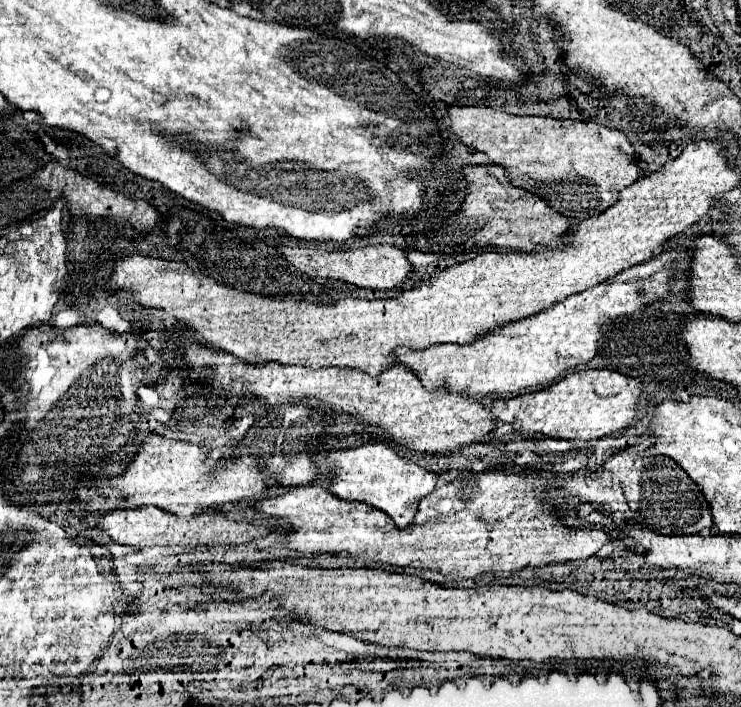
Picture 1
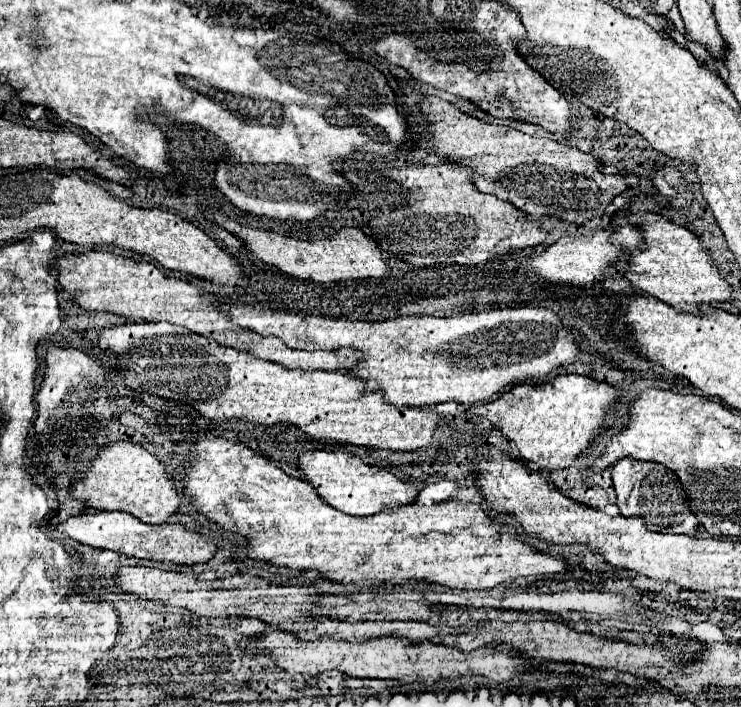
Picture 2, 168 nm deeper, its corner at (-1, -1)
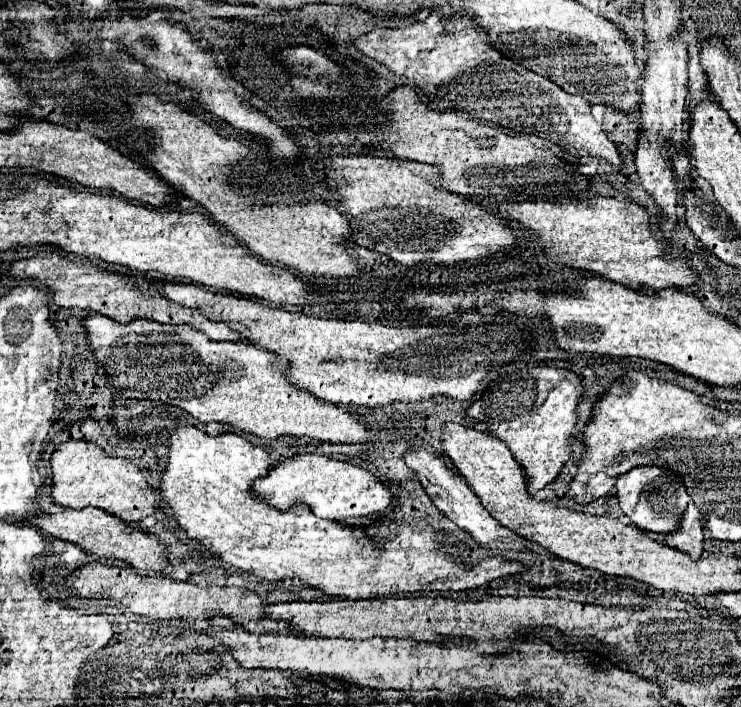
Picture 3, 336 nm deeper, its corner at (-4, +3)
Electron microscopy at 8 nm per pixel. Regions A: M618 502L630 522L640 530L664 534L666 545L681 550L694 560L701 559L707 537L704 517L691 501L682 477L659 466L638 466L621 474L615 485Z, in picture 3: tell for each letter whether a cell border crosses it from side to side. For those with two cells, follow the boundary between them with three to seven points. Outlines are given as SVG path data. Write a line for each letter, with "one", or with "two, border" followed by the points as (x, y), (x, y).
A: two, border (690, 500), (680, 517), (676, 529), (664, 534)

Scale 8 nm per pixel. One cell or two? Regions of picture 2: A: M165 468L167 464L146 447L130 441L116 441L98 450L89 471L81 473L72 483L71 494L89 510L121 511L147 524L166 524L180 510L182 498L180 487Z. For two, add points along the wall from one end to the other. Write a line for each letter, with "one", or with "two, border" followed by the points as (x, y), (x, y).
A: one

